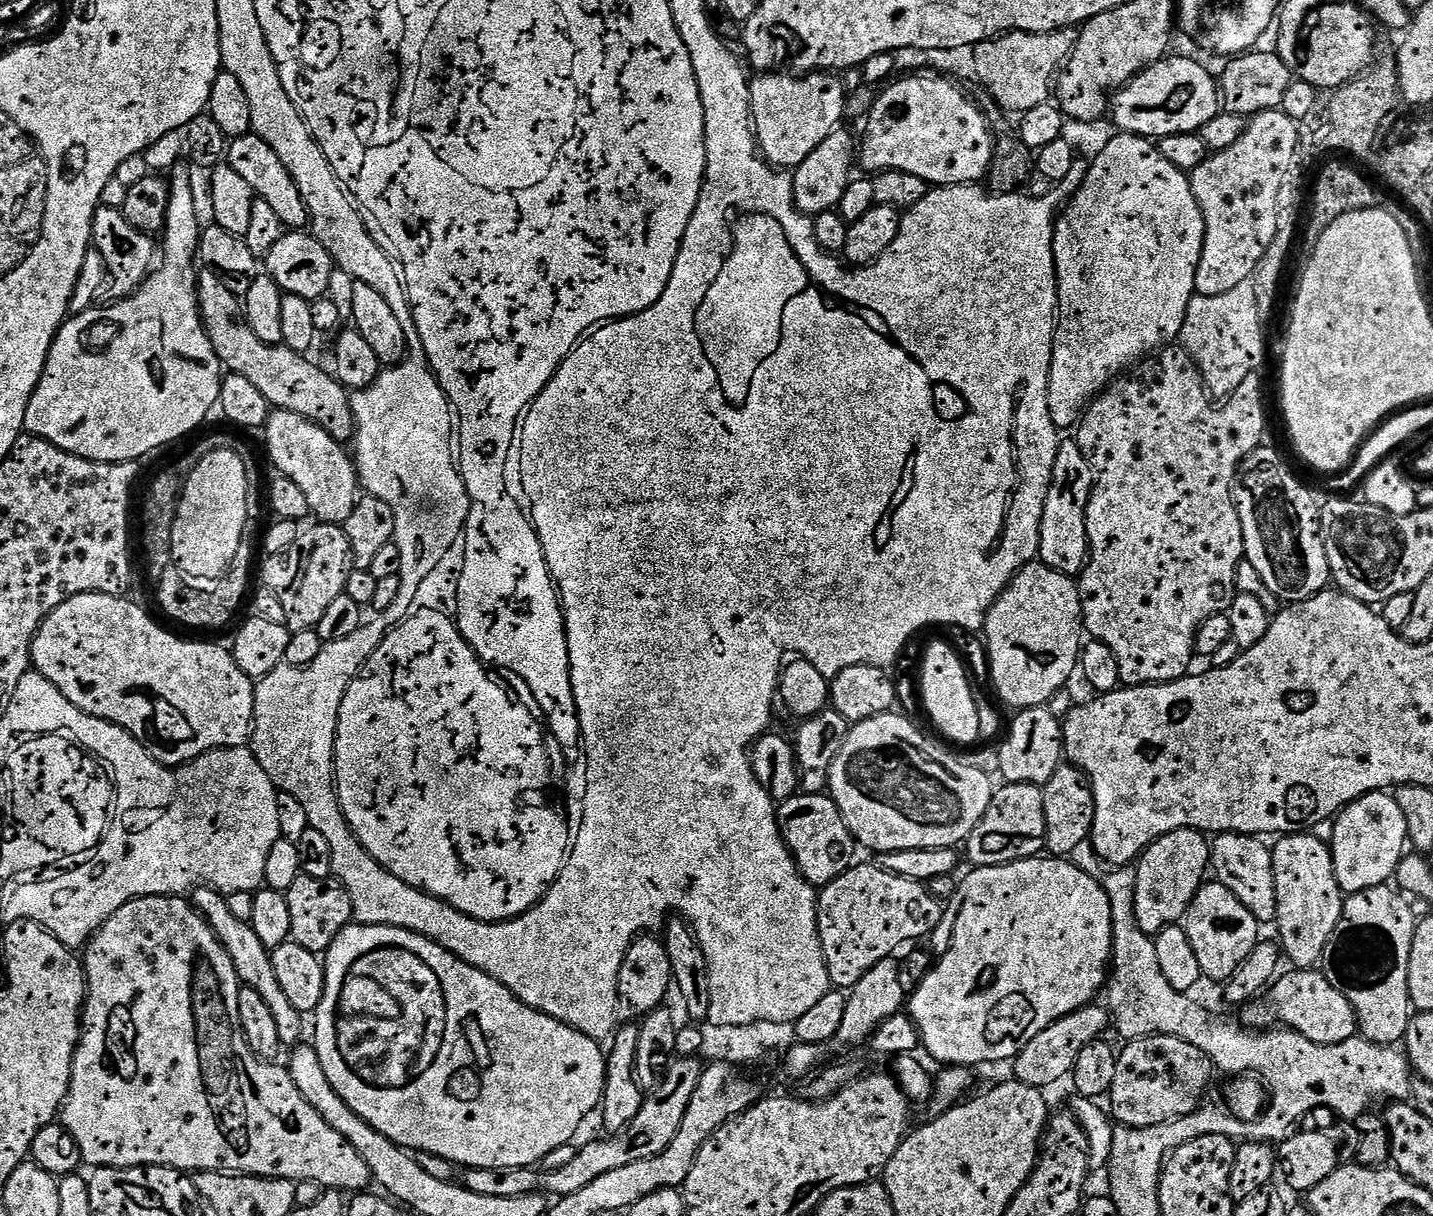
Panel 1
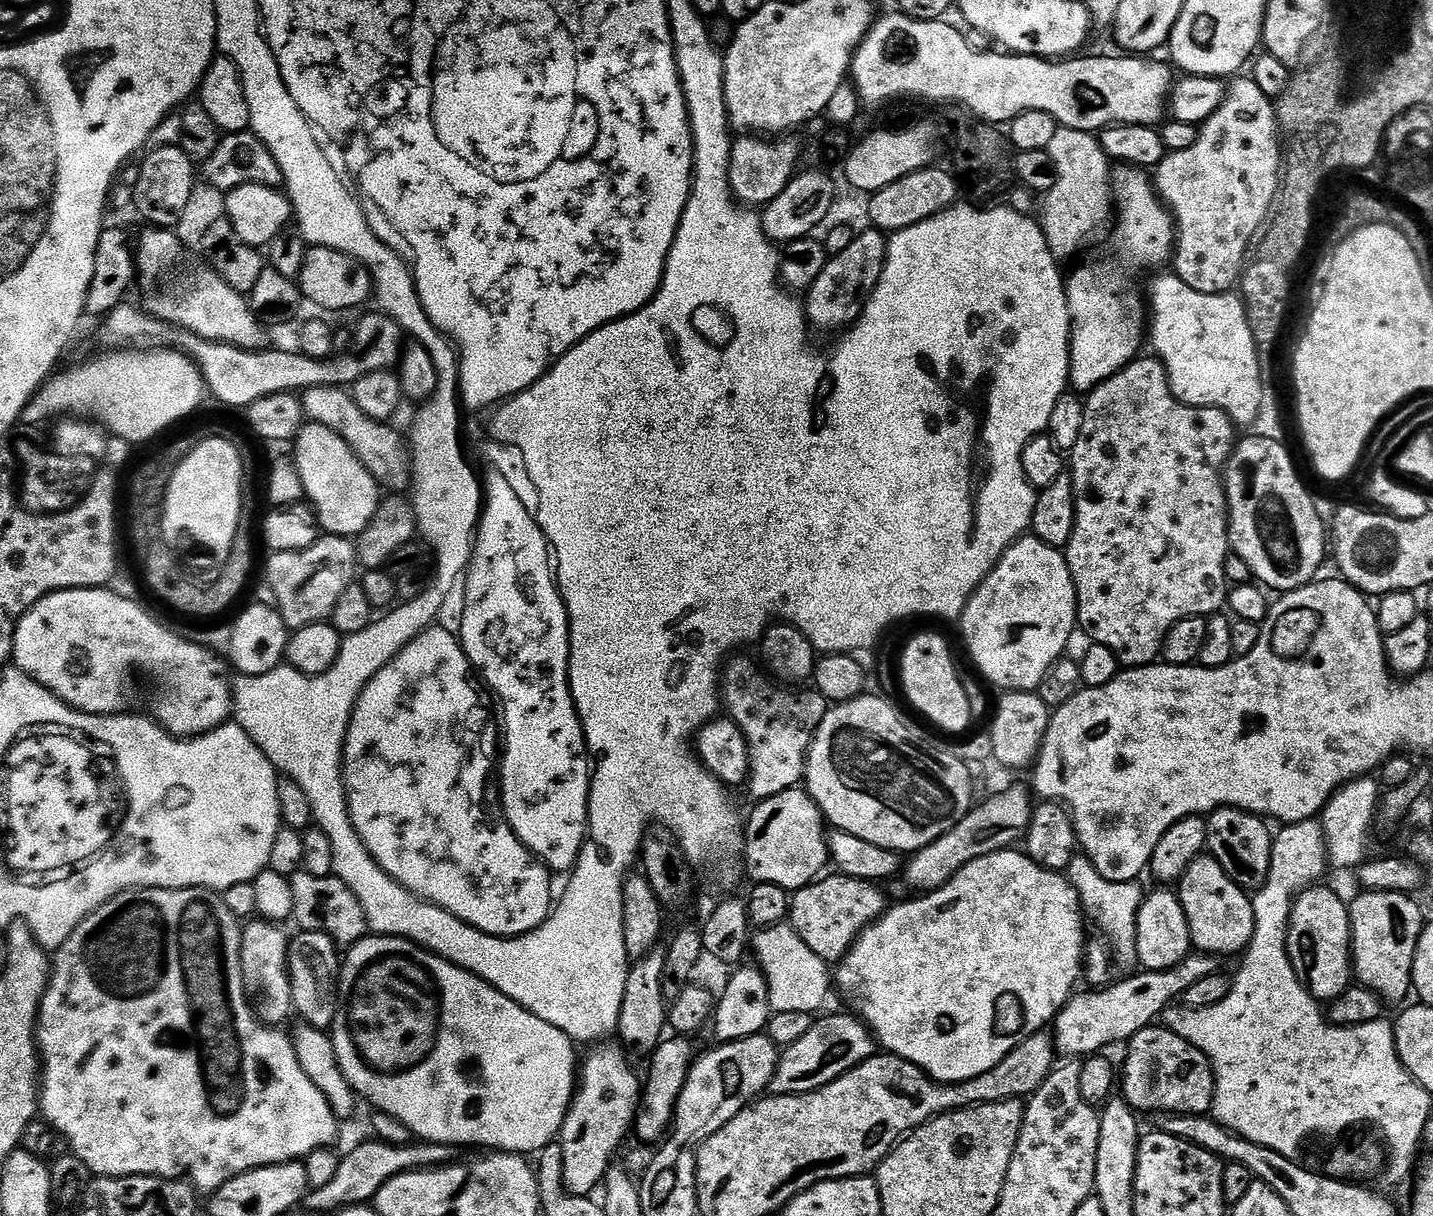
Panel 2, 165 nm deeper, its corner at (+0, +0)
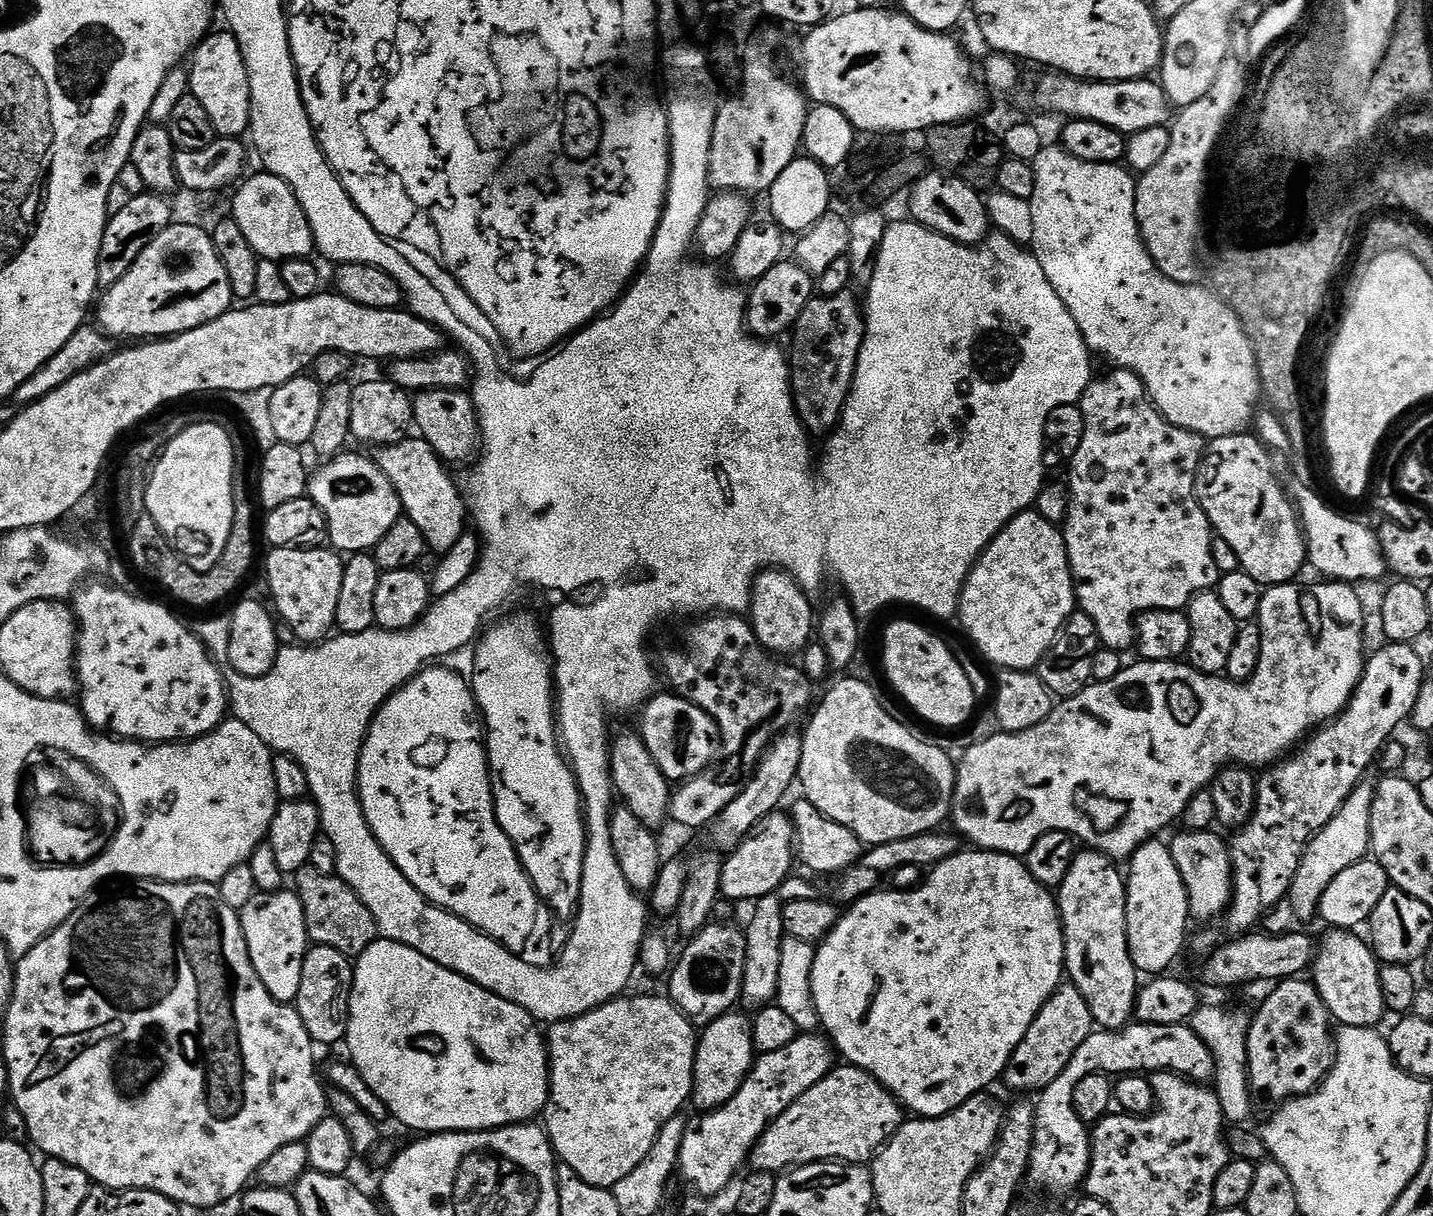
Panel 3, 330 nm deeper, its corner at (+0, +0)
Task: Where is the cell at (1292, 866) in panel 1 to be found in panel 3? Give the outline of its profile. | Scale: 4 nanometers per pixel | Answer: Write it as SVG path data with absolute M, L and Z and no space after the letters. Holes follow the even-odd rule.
M1332 930L1329 936L1319 941L1316 958L1310 969L1310 979L1315 984L1328 1015L1337 1025L1346 1028L1376 1028L1379 1020L1386 1016L1384 999L1382 998L1382 982L1380 981L1381 961L1377 960L1367 939L1359 940L1352 930Z

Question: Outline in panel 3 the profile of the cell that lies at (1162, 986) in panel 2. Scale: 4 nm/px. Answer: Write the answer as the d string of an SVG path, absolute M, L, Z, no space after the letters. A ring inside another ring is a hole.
M1288 932L1285 936L1256 936L1240 934L1229 944L1221 943L1212 949L1204 964L1204 980L1212 988L1240 988L1259 980L1290 980L1300 978L1311 969L1316 958L1317 941L1304 932Z

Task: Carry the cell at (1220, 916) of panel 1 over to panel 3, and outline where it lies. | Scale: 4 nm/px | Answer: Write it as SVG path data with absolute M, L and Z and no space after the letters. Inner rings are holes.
M1215 830L1181 831L1170 840L1170 847L1174 866L1178 866L1188 891L1191 919L1196 921L1223 917L1232 903L1232 854L1229 841L1223 840Z

